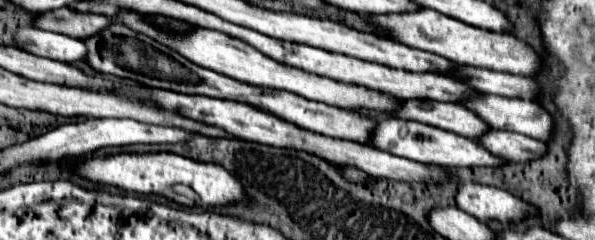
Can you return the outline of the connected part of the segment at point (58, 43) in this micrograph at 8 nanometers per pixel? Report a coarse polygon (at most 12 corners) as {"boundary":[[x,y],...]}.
{"boundary":[[18,28],[16,46],[58,62],[84,62],[84,40]]}

